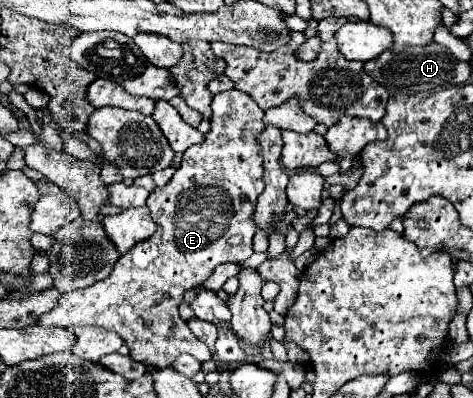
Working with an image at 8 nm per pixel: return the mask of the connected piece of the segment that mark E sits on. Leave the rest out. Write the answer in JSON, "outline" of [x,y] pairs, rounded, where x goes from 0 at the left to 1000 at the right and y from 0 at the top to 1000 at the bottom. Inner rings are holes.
{"outline":[[[490,221],[457,236],[444,332],[431,337],[431,357],[397,372],[364,452],[342,472],[326,472],[309,503],[334,563],[330,583],[254,643],[224,704],[135,739],[80,814],[241,829],[262,849],[275,894],[309,915],[355,920],[389,884],[423,910],[444,905],[440,869],[414,854],[376,794],[376,769],[389,739],[431,714],[461,663],[512,663],[537,633],[537,523],[558,472],[550,372],[541,362],[541,342],[558,327],[554,291],[558,281],[520,231]]]}

